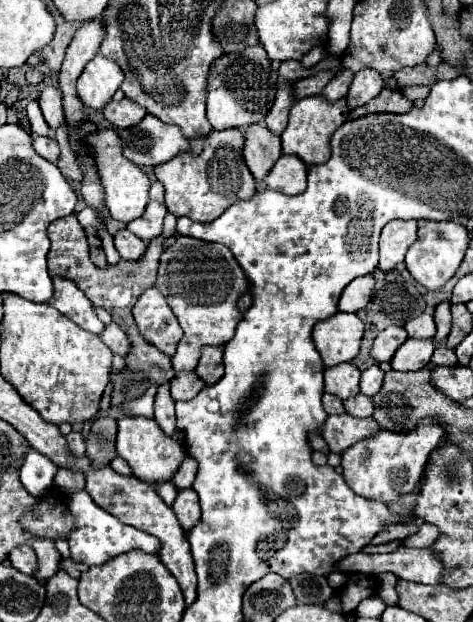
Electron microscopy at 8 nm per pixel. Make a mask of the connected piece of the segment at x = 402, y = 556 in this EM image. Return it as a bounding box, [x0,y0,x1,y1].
[338,546,444,584]

